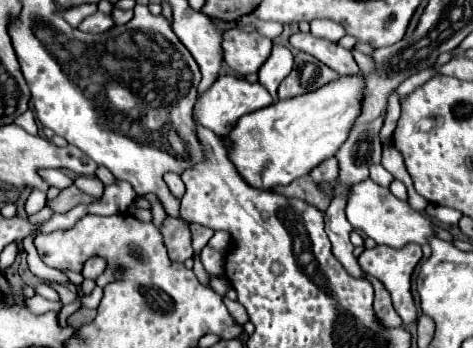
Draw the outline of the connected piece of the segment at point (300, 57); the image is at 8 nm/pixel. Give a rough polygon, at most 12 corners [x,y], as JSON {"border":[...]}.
{"border":[[297,52],[279,100],[307,94],[339,78],[335,70]]}

